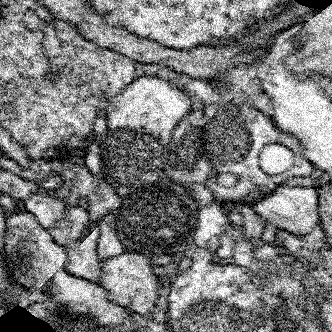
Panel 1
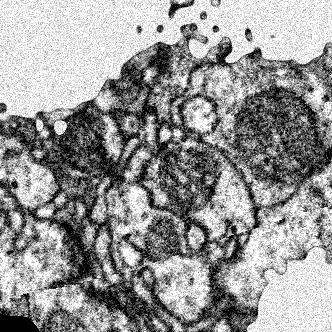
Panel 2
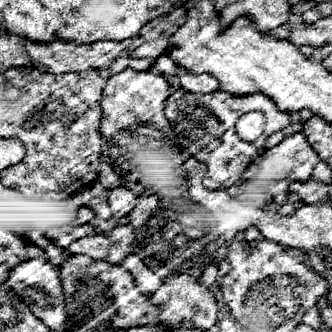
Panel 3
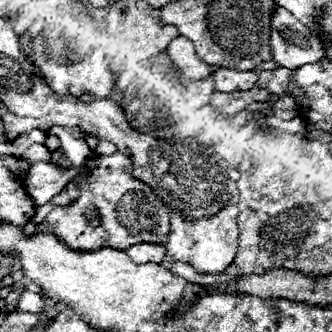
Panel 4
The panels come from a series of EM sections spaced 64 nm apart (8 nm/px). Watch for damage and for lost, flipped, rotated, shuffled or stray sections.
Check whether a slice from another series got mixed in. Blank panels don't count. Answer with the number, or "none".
none

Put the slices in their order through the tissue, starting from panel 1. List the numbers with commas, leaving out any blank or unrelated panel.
1, 3, 4, 2

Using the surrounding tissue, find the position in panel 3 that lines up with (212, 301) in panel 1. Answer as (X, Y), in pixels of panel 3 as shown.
(264, 282)

